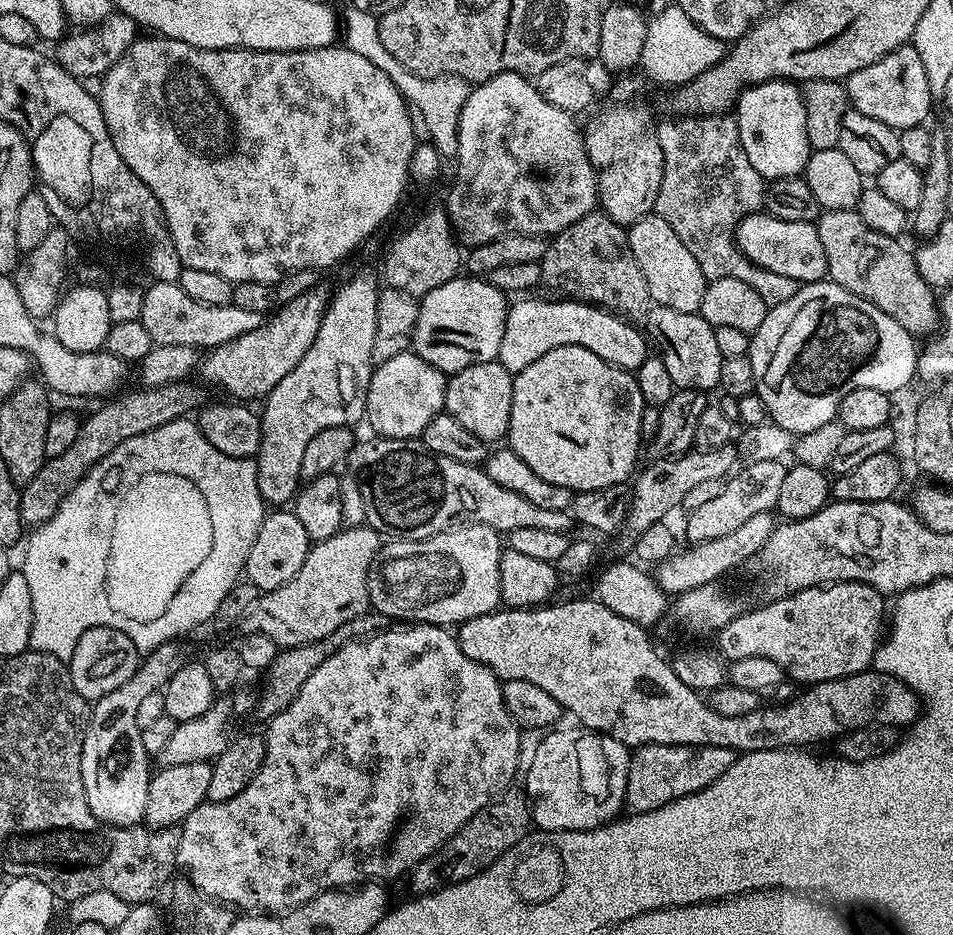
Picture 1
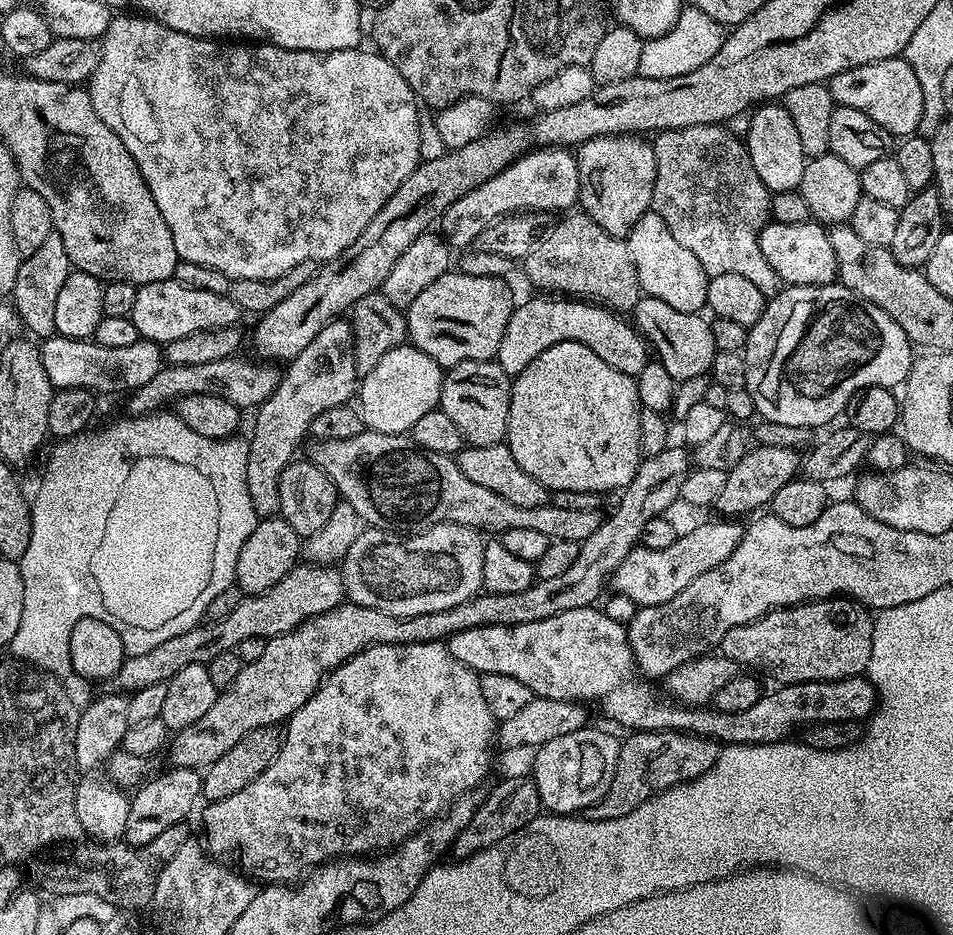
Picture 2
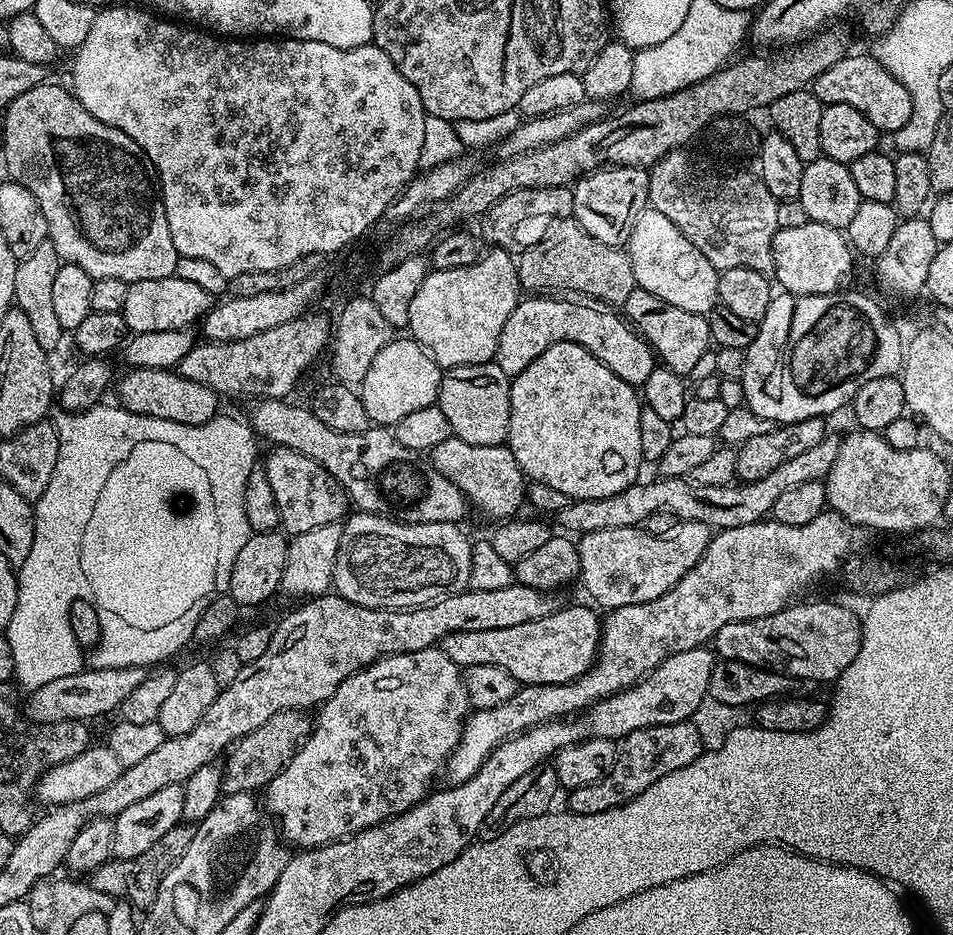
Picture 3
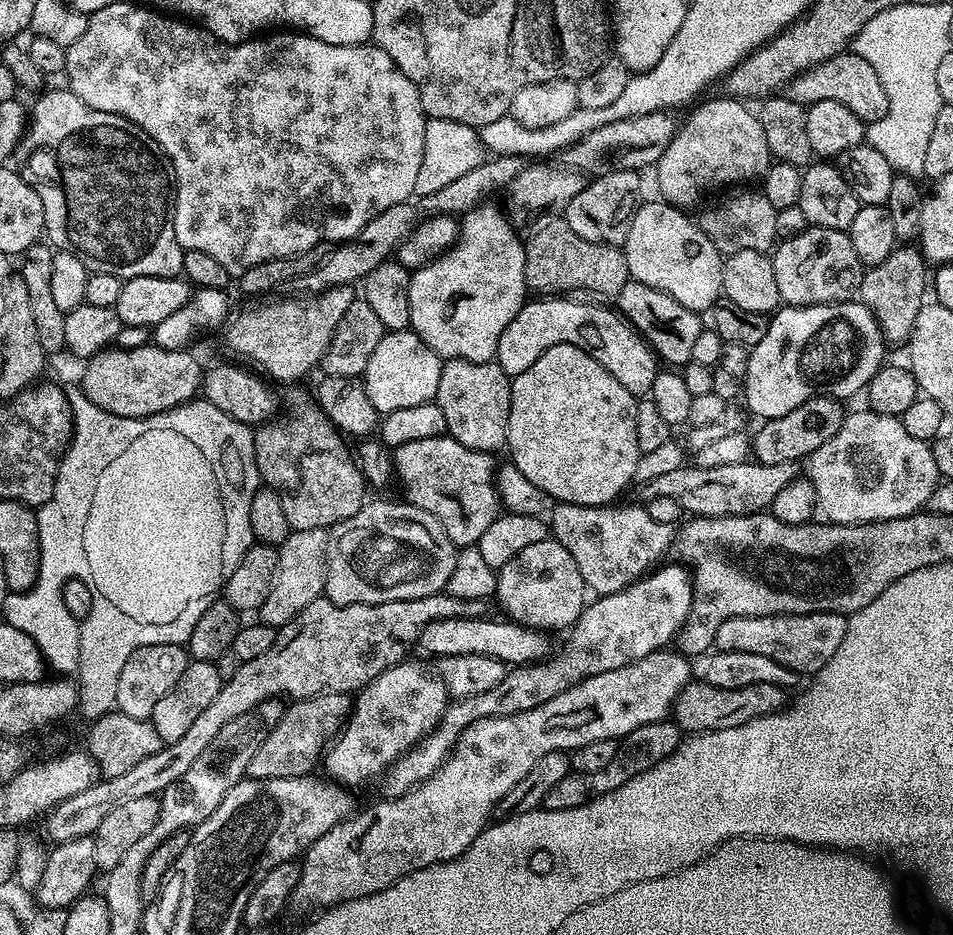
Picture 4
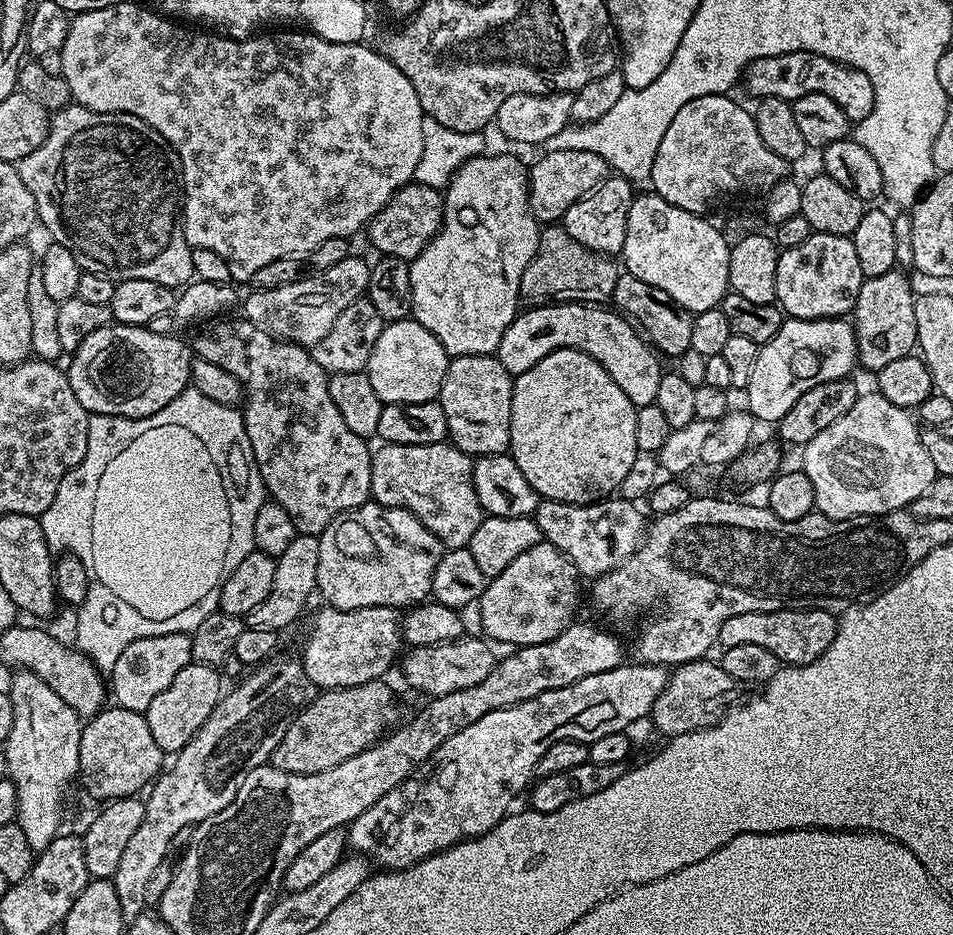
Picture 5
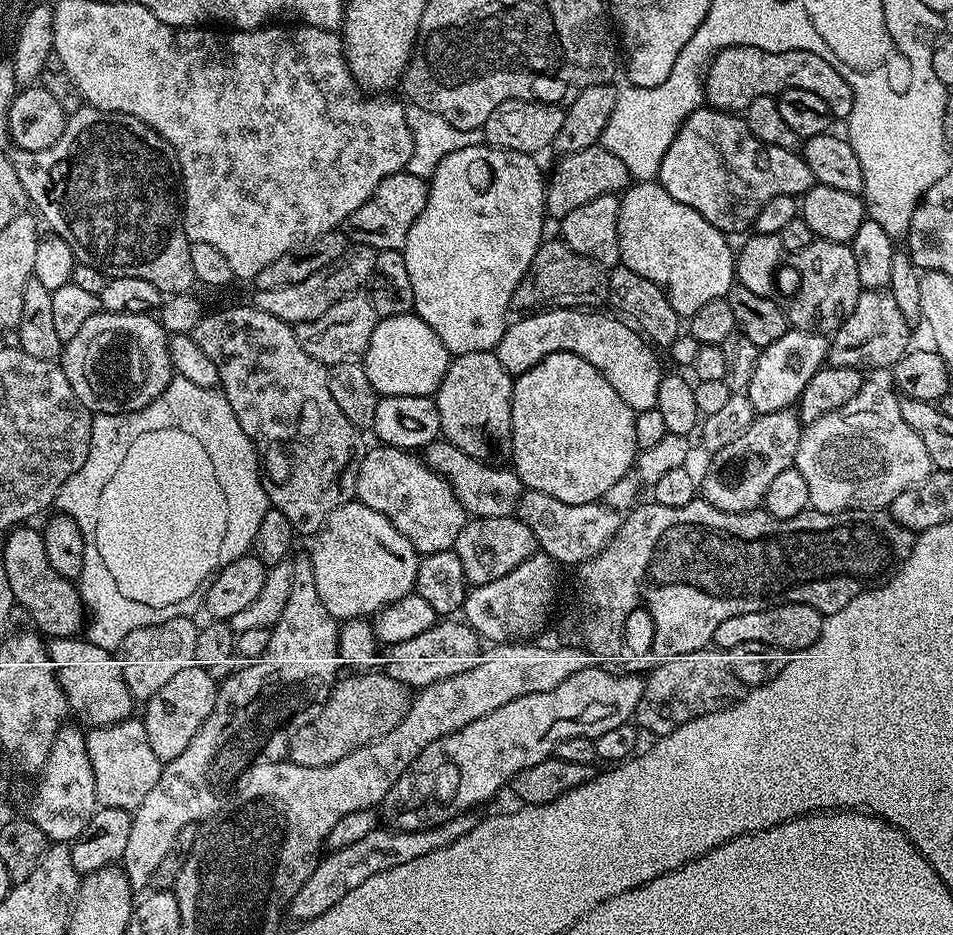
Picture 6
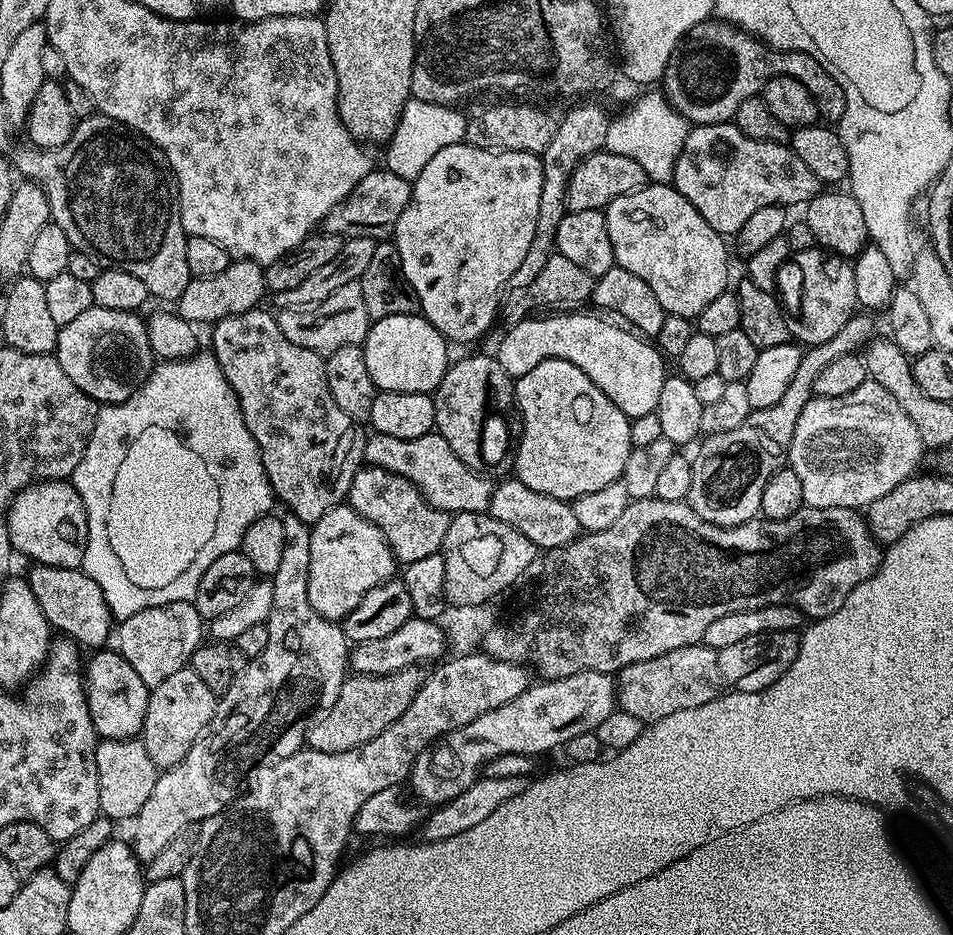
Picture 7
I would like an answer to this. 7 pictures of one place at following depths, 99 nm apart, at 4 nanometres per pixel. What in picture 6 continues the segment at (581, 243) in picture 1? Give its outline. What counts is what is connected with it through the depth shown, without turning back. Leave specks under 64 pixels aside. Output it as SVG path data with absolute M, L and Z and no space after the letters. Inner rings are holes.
M559 238L545 239L534 254L520 285L514 290L511 311L531 314L537 310L578 308L596 310L608 304L608 272L590 258L574 254Z

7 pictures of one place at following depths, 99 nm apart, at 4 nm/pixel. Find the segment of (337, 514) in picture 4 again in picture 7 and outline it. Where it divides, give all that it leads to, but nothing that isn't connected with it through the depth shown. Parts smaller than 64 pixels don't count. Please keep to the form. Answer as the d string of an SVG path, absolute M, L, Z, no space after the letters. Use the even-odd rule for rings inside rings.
M257 306L249 312L213 323L210 352L238 398L246 430L250 430L250 434L254 434L254 442L258 442L273 497L279 503L281 500L291 515L311 526L322 518L322 514L347 501L350 482L354 482L354 474L364 460L365 437L356 433L357 421L352 420L350 414L345 414L334 398L330 398L330 386L326 386L324 373L325 357L314 350L306 350L306 346L294 346L294 342L278 330L275 315L262 309Z

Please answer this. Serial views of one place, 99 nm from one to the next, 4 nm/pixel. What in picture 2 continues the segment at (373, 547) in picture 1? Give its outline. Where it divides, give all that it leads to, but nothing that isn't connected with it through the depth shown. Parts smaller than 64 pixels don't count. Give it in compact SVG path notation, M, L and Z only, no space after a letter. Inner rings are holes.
M311 562L297 563L296 567L268 592L261 596L244 596L238 602L238 610L226 614L221 620L208 620L186 630L186 634L174 634L174 638L166 638L154 650L146 650L141 656L128 656L123 666L111 678L111 687L120 694L131 694L138 690L146 690L146 686L167 684L178 670L195 664L208 665L211 660L226 651L235 651L238 642L246 638L271 638L292 632L302 626L310 618L318 614L326 614L330 610L345 603L344 577L341 569L326 564Z

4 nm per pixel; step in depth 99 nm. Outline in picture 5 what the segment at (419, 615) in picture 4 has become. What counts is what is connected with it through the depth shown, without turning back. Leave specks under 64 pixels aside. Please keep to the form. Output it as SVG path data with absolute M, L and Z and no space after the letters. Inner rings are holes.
M324 606L321 609L321 612L313 618L312 625L308 628L308 637L304 640L302 663L304 672L308 675L308 681L317 689L327 690L362 686L362 682L387 677L388 667L395 660L397 663L402 652L401 613L397 609L387 608L386 606L370 606L358 610L338 610L331 606Z

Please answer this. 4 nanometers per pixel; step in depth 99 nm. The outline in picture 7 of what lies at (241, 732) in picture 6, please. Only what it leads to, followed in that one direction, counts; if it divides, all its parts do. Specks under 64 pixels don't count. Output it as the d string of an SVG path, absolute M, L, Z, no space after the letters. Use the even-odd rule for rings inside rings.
M288 514L282 519L282 531L286 546L282 549L278 570L270 576L274 586L274 606L270 610L267 623L270 642L266 642L266 650L262 650L262 654L249 659L246 672L233 675L232 685L217 699L212 721L194 742L194 746L190 746L190 754L186 754L181 764L163 769L157 775L150 798L146 798L142 810L138 810L134 821L136 829L130 837L132 849L142 862L152 860L166 849L166 846L177 843L179 836L176 835L186 831L191 824L192 827L199 825L200 821L228 807L241 795L246 781L261 765L270 765L282 758L290 758L290 754L305 747L308 731L314 726L314 722L318 722L327 714L330 706L334 706L338 690L342 690L350 668L350 641L337 621L322 618L322 614L318 614L318 610L310 606L311 527L297 516Z

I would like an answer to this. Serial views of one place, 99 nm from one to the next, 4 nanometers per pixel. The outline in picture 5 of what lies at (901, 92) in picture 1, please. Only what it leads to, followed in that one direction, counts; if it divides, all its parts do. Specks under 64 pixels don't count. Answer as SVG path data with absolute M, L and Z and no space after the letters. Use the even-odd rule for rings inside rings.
M791 52L751 60L742 73L742 84L748 87L752 98L769 96L791 102L806 94L826 94L826 98L842 106L842 114L846 114L849 122L866 118L874 106L874 86L870 86L870 78L862 74L862 70L848 68L837 60L813 52Z

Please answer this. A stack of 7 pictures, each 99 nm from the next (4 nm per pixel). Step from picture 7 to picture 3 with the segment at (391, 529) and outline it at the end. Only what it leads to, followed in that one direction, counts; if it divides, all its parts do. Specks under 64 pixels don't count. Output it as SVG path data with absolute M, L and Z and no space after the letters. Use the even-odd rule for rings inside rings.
M451 436L446 442L442 442L430 453L430 463L462 490L464 499L473 509L481 508L488 516L493 516L493 521L503 522L515 517L520 507L526 504L526 477L524 471L518 466L514 454L504 444L498 446L470 446L470 442L462 442L456 436Z

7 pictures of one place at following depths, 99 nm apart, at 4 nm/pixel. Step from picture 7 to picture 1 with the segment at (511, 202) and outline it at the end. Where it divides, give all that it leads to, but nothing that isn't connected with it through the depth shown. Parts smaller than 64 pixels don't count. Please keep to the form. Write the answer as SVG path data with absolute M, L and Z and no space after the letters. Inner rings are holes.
M457 274L450 282L442 282L442 286L438 286L438 290L430 290L430 294L419 297L418 303L418 322L414 326L414 334L412 335L411 351L417 352L423 360L430 362L430 366L434 366L439 372L451 374L453 372L461 372L466 370L466 366L474 366L482 362L490 362L496 360L500 354L502 346L502 330L506 330L506 318L510 307L509 297L502 290L498 290L487 280L487 278L477 278L471 274Z

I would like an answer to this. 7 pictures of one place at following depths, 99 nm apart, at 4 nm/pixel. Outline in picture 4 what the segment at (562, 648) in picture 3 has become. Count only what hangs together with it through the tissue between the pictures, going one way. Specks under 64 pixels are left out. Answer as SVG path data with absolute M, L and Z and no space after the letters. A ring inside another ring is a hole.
M459 616L458 618L442 618L438 622L430 622L430 626L426 626L420 632L419 647L421 649L424 647L433 658L482 654L486 658L500 660L506 666L527 666L543 662L553 655L547 631L514 624L507 618L488 619Z

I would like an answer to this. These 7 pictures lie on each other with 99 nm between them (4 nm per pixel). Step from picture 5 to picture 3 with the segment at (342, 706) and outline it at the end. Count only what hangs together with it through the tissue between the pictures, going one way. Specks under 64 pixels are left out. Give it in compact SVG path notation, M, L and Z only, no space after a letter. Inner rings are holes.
M295 708L282 710L266 718L266 722L258 726L258 730L250 730L250 734L236 741L223 757L223 791L233 796L239 792L256 794L267 788L268 783L286 767L290 758L294 758L296 751L304 745L304 739L312 733L313 723L313 717L307 711Z

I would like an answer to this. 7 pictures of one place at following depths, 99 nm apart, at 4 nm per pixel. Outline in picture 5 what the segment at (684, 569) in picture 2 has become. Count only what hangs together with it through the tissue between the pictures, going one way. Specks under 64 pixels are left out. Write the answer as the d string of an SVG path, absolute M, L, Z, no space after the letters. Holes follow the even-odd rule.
M605 498L594 504L567 504L561 500L541 499L540 505L535 510L534 519L541 537L558 550L562 550L562 554L566 554L566 558L570 558L570 562L574 562L581 577L595 578L614 570L640 547L642 537L646 532L646 520L644 524L645 513L643 511L640 513L636 508L639 507L633 501L619 498Z

